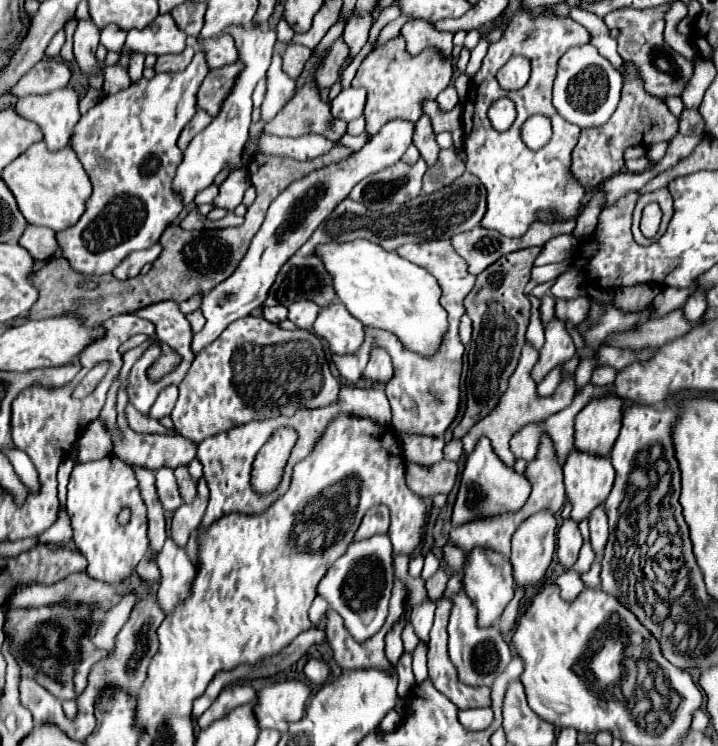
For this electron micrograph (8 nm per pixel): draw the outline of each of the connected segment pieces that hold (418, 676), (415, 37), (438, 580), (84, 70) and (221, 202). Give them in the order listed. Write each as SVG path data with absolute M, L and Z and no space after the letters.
M419 642L419 646L413 652L413 674L417 684L421 684L427 678L427 644L423 642Z
M425 20L407 22L401 29L401 34L406 41L407 51L417 55L424 48L429 46L438 47L451 60L454 34L447 31L438 31L433 24Z
M437 570L437 572L425 582L431 600L441 600L441 598L443 598L443 590L445 590L447 580L449 580L449 576L447 576L443 570Z
M79 20L79 26L75 32L73 54L75 54L75 62L81 74L85 74L87 78L103 70L103 64L95 58L97 46L99 46L99 28L93 24L93 20Z
M233 170L223 184L219 186L219 196L215 198L217 208L227 208L227 210L235 210L241 200L243 200L243 192L249 188L249 174L247 170Z

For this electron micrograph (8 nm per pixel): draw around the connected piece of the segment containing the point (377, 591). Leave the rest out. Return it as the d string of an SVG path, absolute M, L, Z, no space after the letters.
M373 536L369 540L353 542L349 550L333 562L317 592L329 602L329 608L343 616L345 626L355 640L371 638L387 618L387 604L393 590L393 548L389 536Z

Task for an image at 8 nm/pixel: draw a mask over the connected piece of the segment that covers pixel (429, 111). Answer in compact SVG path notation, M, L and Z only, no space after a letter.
M427 102L423 106L425 114L431 118L433 132L451 132L453 148L459 154L463 148L463 128L461 128L461 106L455 106L451 112L441 112L437 102Z

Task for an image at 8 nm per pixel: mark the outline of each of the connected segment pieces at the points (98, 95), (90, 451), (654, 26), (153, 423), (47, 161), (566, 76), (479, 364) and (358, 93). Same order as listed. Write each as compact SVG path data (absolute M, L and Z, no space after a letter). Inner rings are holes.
M89 88L87 94L79 102L80 113L85 114L88 112L88 110L98 104L104 96L105 94L102 89Z
M97 419L91 422L83 430L77 441L77 462L89 462L89 460L101 460L111 454L113 444L111 434L105 428L103 420Z
M669 4L649 8L649 10L621 8L603 18L609 28L619 30L617 42L619 42L619 54L623 56L623 60L633 62L641 74L645 90L649 94L661 96L661 98L679 96L683 90L683 84L689 80L689 76L693 72L693 64L689 60L685 60L683 56L679 56L663 38L663 28L665 28L663 16L665 16L667 8L669 8Z
M131 404L127 406L127 420L129 420L129 426L133 426L135 432L161 432L161 434L173 434L177 436L177 430L169 430L165 426L161 426L157 420L149 418L149 416L141 416Z
M37 142L25 154L15 158L15 162L11 162L1 176L9 190L13 192L13 196L17 198L19 210L25 216L25 220L29 224L45 226L55 232L77 224L91 196L91 182L77 154L69 146L51 152L47 150L45 142Z
M591 44L577 46L577 48L567 50L563 58L559 60L559 68L557 68L555 84L553 84L553 106L565 120L581 128L601 126L615 112L621 86L623 86L621 74L611 66L607 58L603 58L597 52L595 46Z
M525 248L525 250L517 250L517 252L513 252L513 254L507 254L507 256L503 256L503 258L499 258L493 266L489 266L489 268L485 268L481 274L477 275L477 280L475 280L475 286L473 286L473 290L465 296L465 310L467 310L467 314L471 316L471 320L473 320L473 340L471 340L471 350L469 350L469 366L471 366L471 380L467 380L467 402L465 402L465 414L463 414L463 418L461 418L461 422L455 426L455 430L453 430L453 438L455 440L461 440L467 432L469 432L469 428L475 424L475 422L479 422L481 418L485 418L491 410L493 410L493 406L497 406L497 402L499 402L499 398L501 398L501 394L507 390L507 382L509 382L509 378L511 378L511 374L515 372L515 366L517 366L517 362L519 362L519 356L521 356L521 348L523 348L523 344L525 344L525 332L527 332L527 326L529 326L529 314L531 314L531 302L529 302L529 298L525 296L525 286L527 286L527 282L529 282L529 278L531 278L531 268L533 268L533 258L537 258L537 254L541 252L541 248ZM485 314L505 314L505 324L503 324L503 320L501 320L501 326L499 326L499 322L495 322L495 320L489 320L489 316L485 316Z
M349 88L337 94L337 98L331 102L331 112L335 118L341 118L345 122L351 122L359 116L363 116L365 108L365 96L367 92L363 88Z

